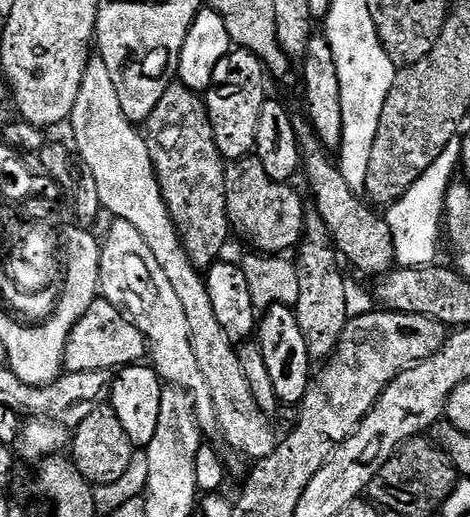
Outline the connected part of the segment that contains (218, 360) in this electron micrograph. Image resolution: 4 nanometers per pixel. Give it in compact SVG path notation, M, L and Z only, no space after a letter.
M100 56L90 57L83 72L83 82L71 117L72 124L73 138L77 141L76 153L92 169L102 211L139 228L167 280L171 280L175 296L179 296L179 301L183 303L187 328L191 332L191 348L195 348L195 360L199 360L199 369L203 371L203 380L207 380L207 388L215 404L219 434L225 437L231 449L246 454L252 460L266 458L277 447L278 431L271 425L270 415L265 414L251 396L251 384L247 384L247 376L243 376L237 346L229 339L227 332L223 332L215 311L211 309L211 296L207 296L202 271L190 261L181 237L177 235L177 225L171 220L161 195L161 185L157 179L157 169L153 167L146 135L129 122L127 116L123 116L115 84L111 84L111 72L107 72L107 64L103 64Z

